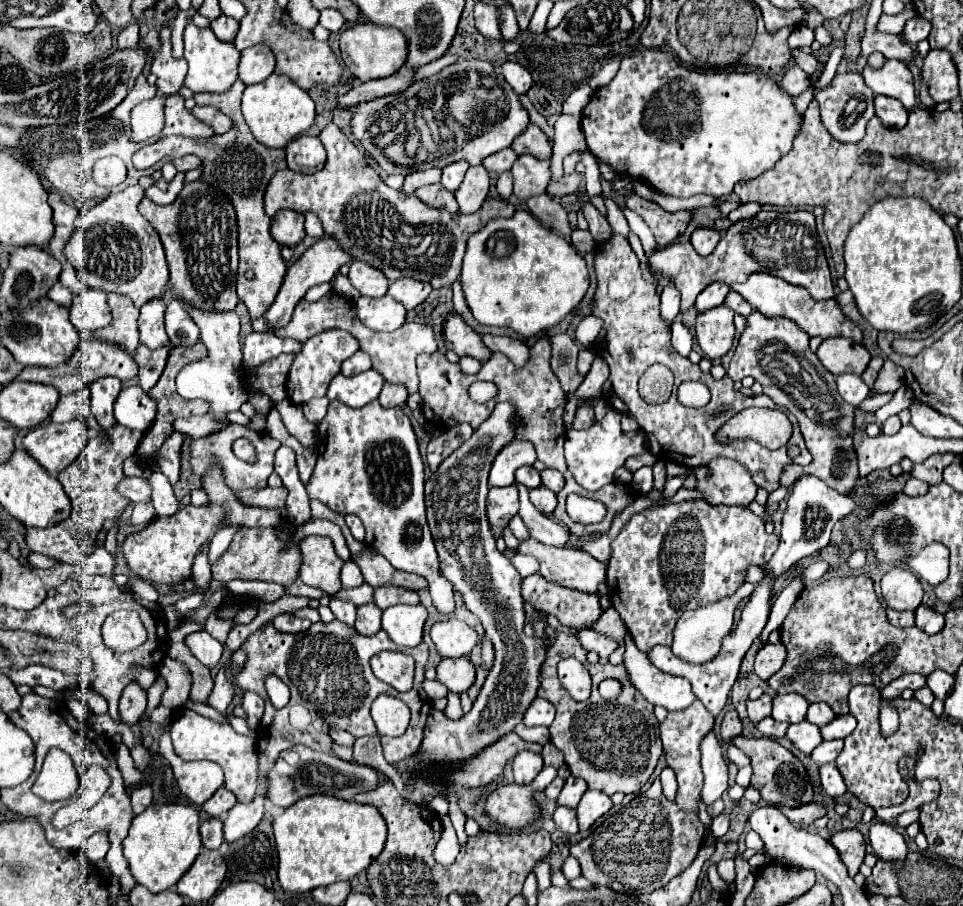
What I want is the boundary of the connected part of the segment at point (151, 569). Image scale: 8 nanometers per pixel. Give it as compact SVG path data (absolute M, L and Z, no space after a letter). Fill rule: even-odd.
M216 462L210 464L206 474L202 476L202 488L206 490L206 496L208 496L206 506L200 506L200 508L188 506L188 508L180 508L172 516L156 516L146 528L142 528L140 532L128 534L124 538L124 542L120 544L120 552L134 574L154 584L164 584L174 588L188 580L188 576L192 574L192 564L196 554L200 552L202 546L206 546L214 538L218 530L226 526L244 526L244 528L278 526L280 520L288 516L284 508L268 510L268 508L256 508L240 502L234 490L226 486L222 466Z

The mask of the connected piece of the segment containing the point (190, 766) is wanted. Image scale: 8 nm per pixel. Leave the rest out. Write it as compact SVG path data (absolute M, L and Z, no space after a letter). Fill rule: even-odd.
M166 728L162 730L158 743L158 752L172 764L174 768L174 778L178 782L180 792L194 804L202 806L212 794L224 784L224 774L218 764L212 761L191 761L180 760L173 752L170 731Z

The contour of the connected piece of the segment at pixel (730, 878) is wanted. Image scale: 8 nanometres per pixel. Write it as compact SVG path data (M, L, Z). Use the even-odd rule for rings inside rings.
M723 859L722 861L719 861L717 863L717 871L720 876L723 876L723 879L728 882L734 882L735 881L735 864L733 859Z

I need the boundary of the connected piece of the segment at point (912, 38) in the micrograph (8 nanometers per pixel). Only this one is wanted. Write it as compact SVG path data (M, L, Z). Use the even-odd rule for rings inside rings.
M918 16L918 18L912 18L912 20L906 22L904 30L902 30L902 40L914 48L920 40L928 38L928 34L930 34L928 20Z

